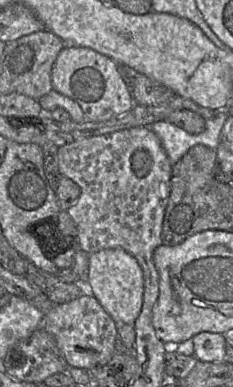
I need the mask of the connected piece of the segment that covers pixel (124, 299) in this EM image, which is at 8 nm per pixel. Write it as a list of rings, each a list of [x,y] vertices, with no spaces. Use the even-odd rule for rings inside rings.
[[[122,248],[103,249],[89,256],[87,290],[118,325],[133,325],[143,304],[143,270],[136,258]]]

